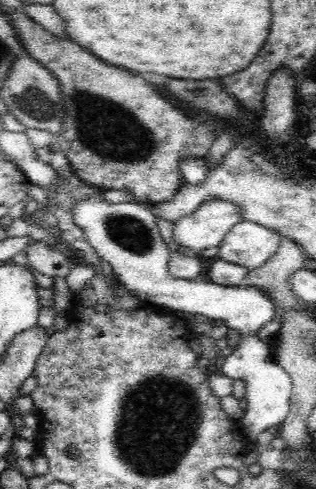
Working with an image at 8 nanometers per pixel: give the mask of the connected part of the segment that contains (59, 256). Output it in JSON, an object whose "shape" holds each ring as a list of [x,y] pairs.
{"shape":[[[40,242],[31,243],[26,249],[27,261],[34,270],[54,278],[54,276],[68,276],[72,260],[59,251],[51,250]]]}

